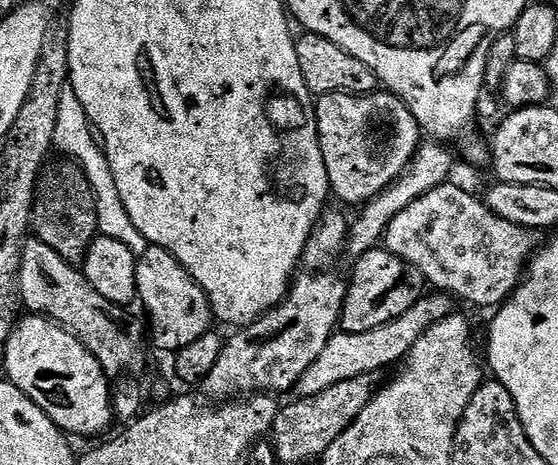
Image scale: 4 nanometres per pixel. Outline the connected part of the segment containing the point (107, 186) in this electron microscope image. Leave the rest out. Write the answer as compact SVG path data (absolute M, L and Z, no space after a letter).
M67 91L61 94L61 110L57 112L57 134L53 141L54 147L64 152L64 157L70 158L74 163L85 170L89 178L89 186L93 186L93 194L97 198L97 226L99 235L105 238L117 238L117 242L125 242L129 250L138 258L145 254L148 242L145 234L133 226L133 218L129 218L129 210L125 210L125 202L121 202L121 193L117 191L117 182L113 180L113 170L107 161L106 151L97 139L97 133L91 119L85 114L85 106L81 106L81 98L77 94Z

